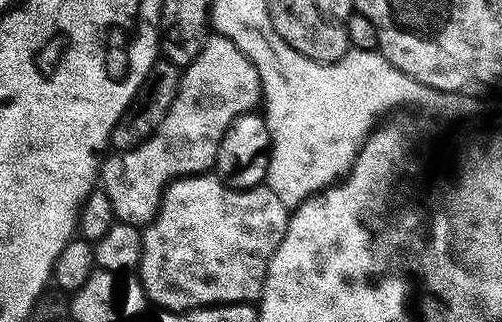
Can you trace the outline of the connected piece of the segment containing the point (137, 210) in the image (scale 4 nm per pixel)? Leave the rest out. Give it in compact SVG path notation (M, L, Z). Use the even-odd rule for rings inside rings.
M218 34L210 35L203 50L182 71L175 102L171 102L171 110L167 110L159 130L135 150L104 157L99 186L111 198L111 210L115 210L117 220L138 226L151 223L166 188L174 180L208 173L216 165L219 142L223 142L227 126L261 103L261 84L255 66L234 42Z

